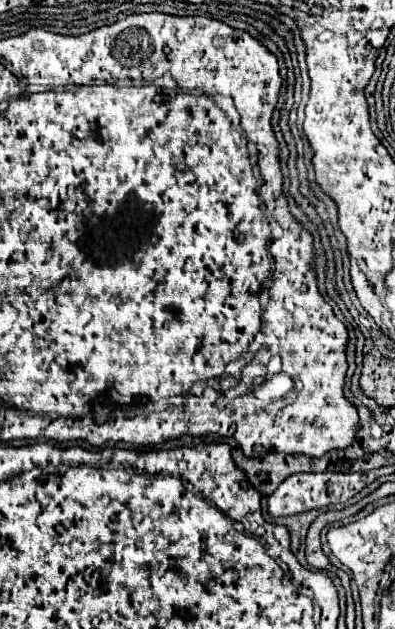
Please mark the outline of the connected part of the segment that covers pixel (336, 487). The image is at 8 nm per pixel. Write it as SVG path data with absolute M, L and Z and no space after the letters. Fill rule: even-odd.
M298 473L290 475L290 479L282 481L278 489L268 497L268 513L272 517L286 517L286 515L298 515L312 509L322 509L326 505L344 503L352 499L358 491L362 491L366 485L370 485L370 479L366 479L366 473L354 473L352 477L336 475L336 473ZM360 475L360 477L356 477Z

